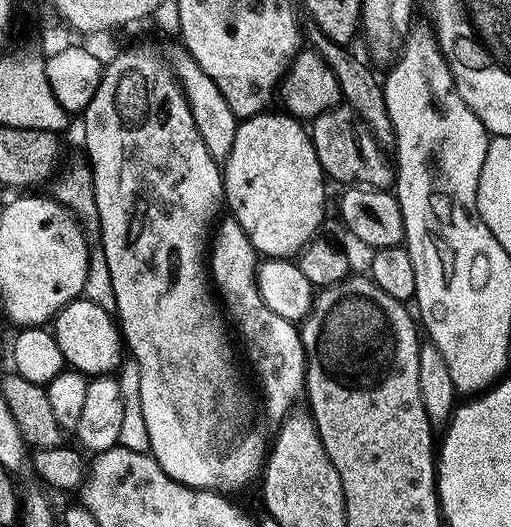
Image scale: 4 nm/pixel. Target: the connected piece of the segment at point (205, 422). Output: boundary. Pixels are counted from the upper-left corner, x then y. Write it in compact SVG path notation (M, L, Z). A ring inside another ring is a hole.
M137 45L121 52L112 63L108 62L103 68L103 76L101 77L100 84L97 85L97 91L93 95L93 99L89 101L87 108L82 112L81 119L83 119L83 143L87 146L87 155L91 158L89 160L89 168L92 175L92 183L95 186L96 195L96 209L99 214L99 228L97 236L98 242L101 244L104 251L106 264L109 265L109 274L113 281L113 292L116 297L117 309L117 322L121 328L121 334L125 340L126 350L129 355L137 359L137 363L142 367L140 373L141 385L141 409L145 417L145 426L149 433L149 454L157 460L161 465L161 469L165 469L165 473L169 477L173 477L173 481L177 481L186 487L201 487L209 491L217 491L220 493L232 493L231 491L239 491L251 478L256 478L260 472L261 464L264 462L264 452L259 452L263 447L263 439L257 432L251 431L251 419L247 416L247 395L243 392L243 387L239 384L239 371L235 368L235 355L237 359L237 351L231 348L231 339L227 336L227 331L223 328L224 316L221 314L220 308L217 306L216 300L213 298L212 288L209 286L208 276L205 274L205 244L209 239L209 232L212 230L213 224L216 222L215 214L219 211L219 206L224 206L225 200L223 198L223 173L220 164L216 163L215 158L209 153L209 149L205 149L205 141L201 141L201 135L197 132L196 122L193 121L193 115L190 105L187 104L187 99L183 95L183 89L179 85L176 70L174 66L161 55L160 51L151 45Z

